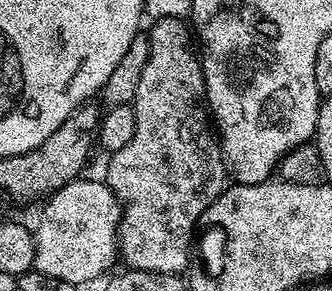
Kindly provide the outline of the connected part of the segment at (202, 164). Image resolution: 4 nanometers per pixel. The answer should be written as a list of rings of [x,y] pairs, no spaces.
[[[164,17],[162,19],[155,19],[150,25],[152,26],[150,32],[148,31],[148,39],[150,41],[148,62],[144,66],[144,74],[140,74],[140,86],[136,90],[136,98],[132,105],[136,114],[136,134],[132,134],[132,142],[128,142],[128,146],[124,146],[124,150],[113,153],[109,157],[110,165],[106,168],[104,183],[117,196],[122,209],[122,219],[118,221],[117,251],[120,253],[121,259],[122,256],[126,259],[125,267],[139,272],[178,274],[181,273],[181,268],[190,260],[190,239],[195,239],[196,232],[194,234],[194,227],[197,226],[198,219],[201,221],[205,217],[208,206],[212,206],[216,202],[216,198],[220,198],[220,194],[226,191],[228,187],[228,180],[226,180],[228,165],[222,155],[222,145],[212,131],[212,120],[208,115],[208,105],[206,103],[206,79],[202,73],[202,62],[199,53],[195,49],[194,52],[190,49],[190,36],[192,40],[192,32],[188,27],[187,21],[176,17]]]

